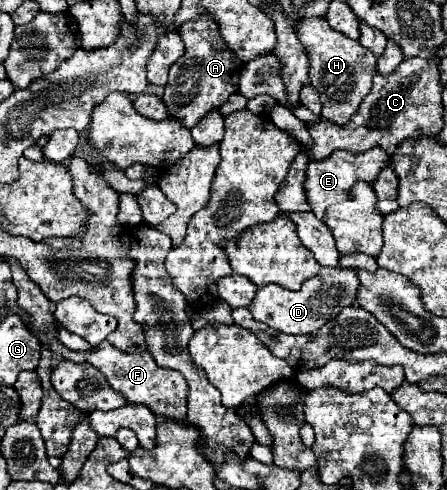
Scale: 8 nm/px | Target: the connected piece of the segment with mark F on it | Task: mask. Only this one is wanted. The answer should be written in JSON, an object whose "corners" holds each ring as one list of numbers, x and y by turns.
{"corners":[[36,334,42,342,48,342,52,346,52,350,56,354,62,354,64,358,68,360,74,360,74,362,90,362,92,366,100,368,108,382,126,396,126,400,130,404,146,404,154,414,158,416,168,416,168,418,184,418,186,414,186,384,184,384,184,378,176,372,176,370,170,370,170,368,160,368,152,356,148,352,144,354,124,354,120,352,118,348,114,348,110,342,102,342,96,352,84,352,84,354,76,354,76,352,70,352,66,350,58,340,48,340,46,336,40,336]]}

